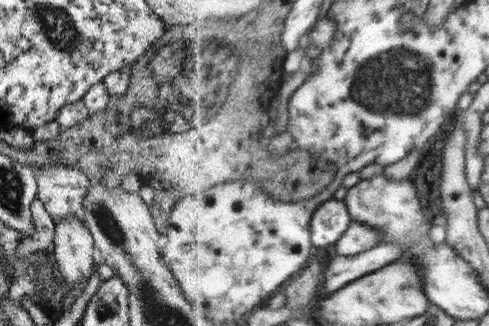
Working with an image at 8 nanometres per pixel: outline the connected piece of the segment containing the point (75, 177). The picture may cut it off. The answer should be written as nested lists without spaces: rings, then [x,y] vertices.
[[[50,162],[40,168],[35,168],[34,171],[36,175],[36,198],[42,202],[43,208],[53,222],[65,219],[69,215],[79,215],[81,201],[87,192],[90,172],[85,172],[85,168],[77,164],[69,167],[69,165]]]

